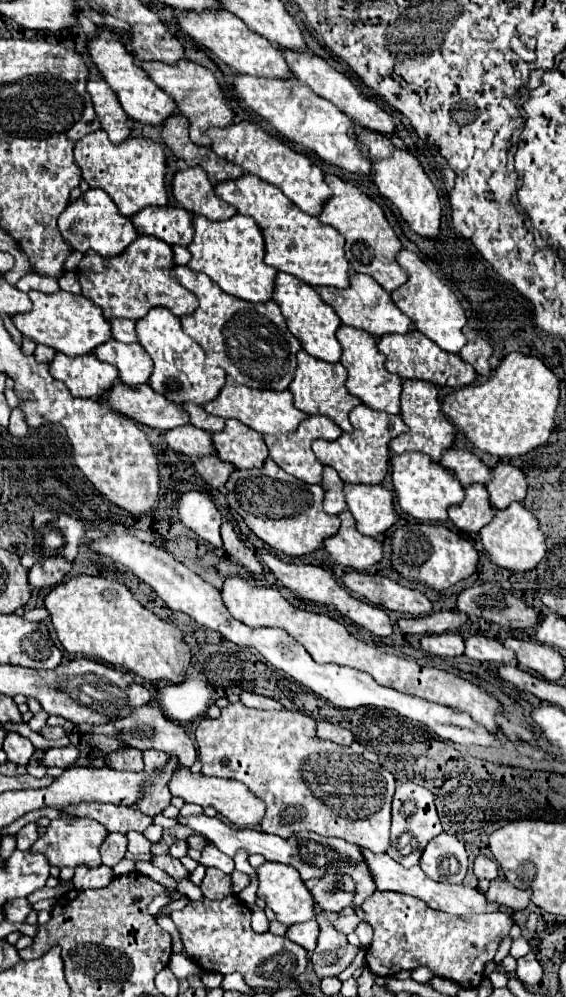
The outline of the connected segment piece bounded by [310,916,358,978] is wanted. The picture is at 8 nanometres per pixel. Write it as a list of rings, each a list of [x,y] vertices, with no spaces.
[[[316,916],[316,920],[320,924],[320,936],[318,936],[318,946],[310,956],[310,962],[318,978],[338,976],[350,966],[358,948],[348,944],[346,936],[342,932],[336,932],[326,918]]]

